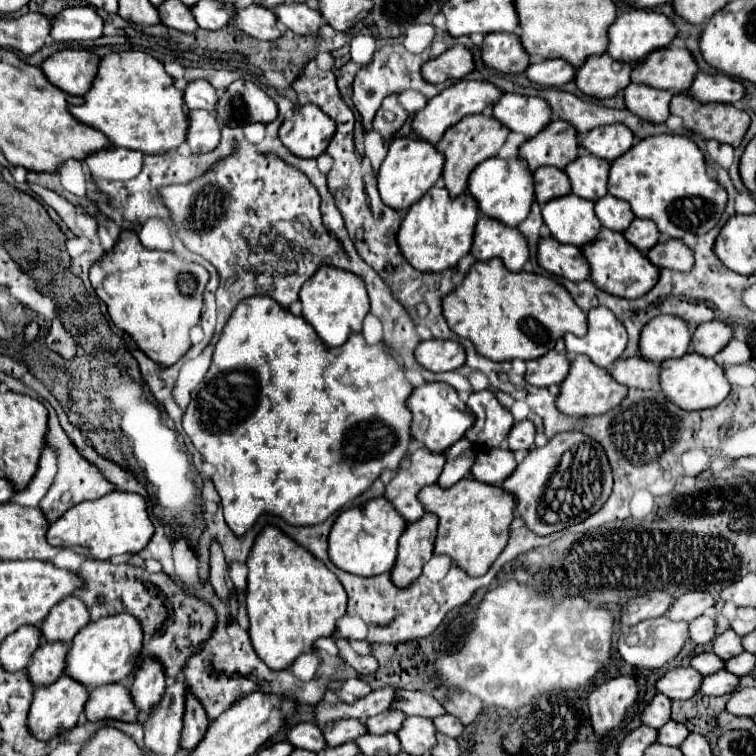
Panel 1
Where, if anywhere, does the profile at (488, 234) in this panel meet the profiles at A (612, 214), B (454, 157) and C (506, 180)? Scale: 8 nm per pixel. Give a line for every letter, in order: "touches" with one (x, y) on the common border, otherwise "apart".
A: apart
B: apart
C: touches (499, 220)

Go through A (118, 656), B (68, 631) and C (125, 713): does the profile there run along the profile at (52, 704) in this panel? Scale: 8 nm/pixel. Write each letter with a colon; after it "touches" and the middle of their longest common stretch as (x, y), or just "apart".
A: touches (77, 680)
B: apart
C: touches (86, 700)

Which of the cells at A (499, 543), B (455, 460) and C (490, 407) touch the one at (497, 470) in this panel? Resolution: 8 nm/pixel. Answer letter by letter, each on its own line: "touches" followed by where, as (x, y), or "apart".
A: touches (485, 482)
B: touches (474, 462)
C: touches (491, 447)

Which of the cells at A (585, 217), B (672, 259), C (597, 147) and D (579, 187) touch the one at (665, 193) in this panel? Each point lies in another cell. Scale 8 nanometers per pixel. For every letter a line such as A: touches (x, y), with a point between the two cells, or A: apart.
A: apart
B: touches (672, 237)
C: touches (624, 152)
D: touches (608, 178)

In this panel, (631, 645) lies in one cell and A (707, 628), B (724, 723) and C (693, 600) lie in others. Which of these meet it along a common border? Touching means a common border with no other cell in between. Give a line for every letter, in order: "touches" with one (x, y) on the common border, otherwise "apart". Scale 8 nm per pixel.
A: touches (688, 631)
B: apart
C: touches (676, 620)

